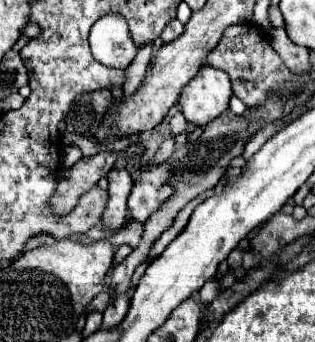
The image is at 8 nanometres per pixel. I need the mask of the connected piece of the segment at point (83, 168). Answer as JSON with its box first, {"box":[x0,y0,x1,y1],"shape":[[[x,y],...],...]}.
{"box":[51,153,119,215],"shape":[[[97,153],[93,157],[79,159],[69,169],[63,169],[59,173],[59,191],[51,199],[53,211],[59,215],[69,213],[75,207],[79,195],[89,191],[101,177],[105,177],[113,169],[117,157],[119,153]]]}

